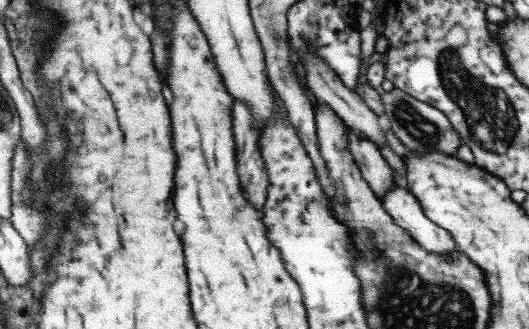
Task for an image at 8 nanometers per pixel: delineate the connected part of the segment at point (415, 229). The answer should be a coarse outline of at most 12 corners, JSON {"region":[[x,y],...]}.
{"region":[[411,190],[381,202],[425,251],[456,251],[450,232],[426,217]]}

